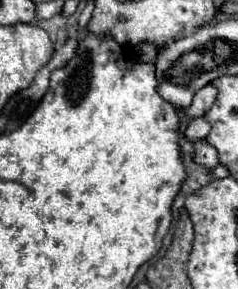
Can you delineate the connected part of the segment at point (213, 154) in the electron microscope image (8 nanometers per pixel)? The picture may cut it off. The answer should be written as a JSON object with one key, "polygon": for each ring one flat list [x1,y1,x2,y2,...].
{"polygon":[[197,142,197,148,195,148,195,162,207,166,207,168,215,168,219,166,219,154,213,146,209,146,207,142]]}

